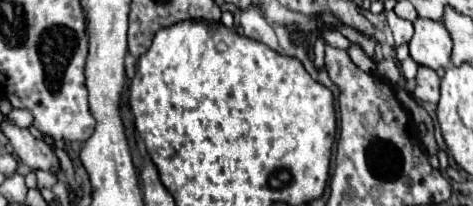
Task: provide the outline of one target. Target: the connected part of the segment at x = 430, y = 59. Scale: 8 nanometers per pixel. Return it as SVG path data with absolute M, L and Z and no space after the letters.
M417 18L413 22L415 34L409 42L411 58L427 68L445 68L451 62L453 40L443 22L435 22L429 18Z

